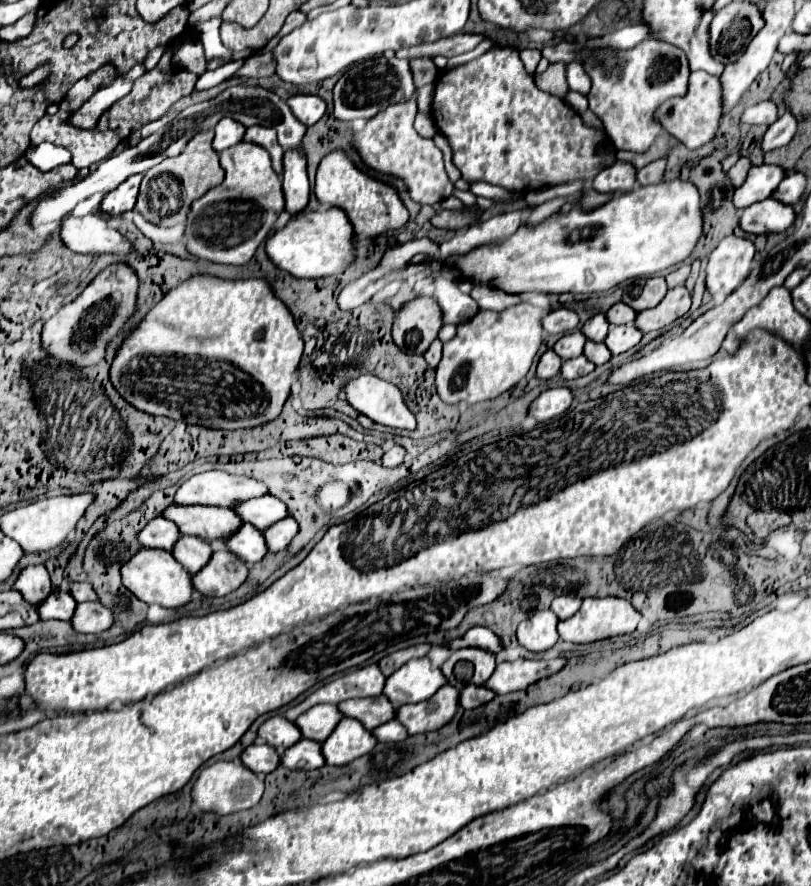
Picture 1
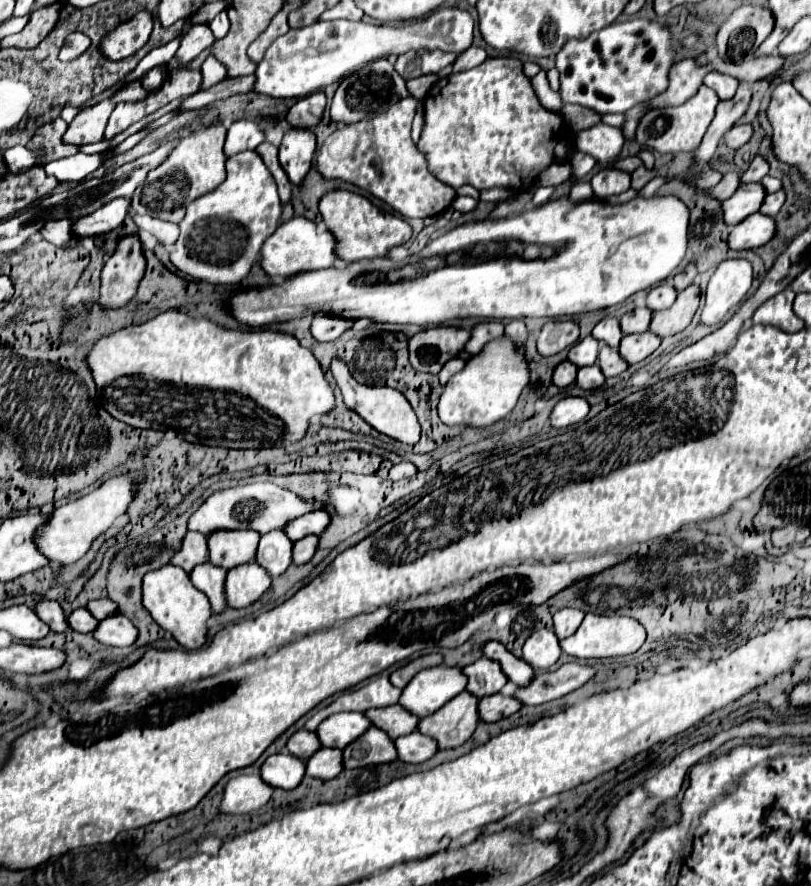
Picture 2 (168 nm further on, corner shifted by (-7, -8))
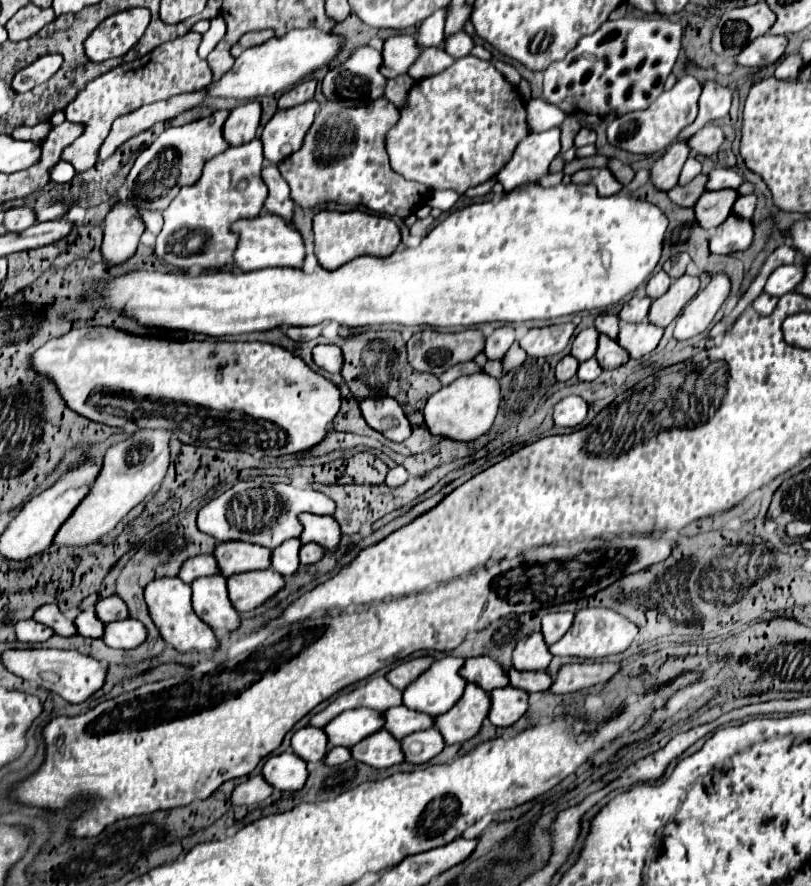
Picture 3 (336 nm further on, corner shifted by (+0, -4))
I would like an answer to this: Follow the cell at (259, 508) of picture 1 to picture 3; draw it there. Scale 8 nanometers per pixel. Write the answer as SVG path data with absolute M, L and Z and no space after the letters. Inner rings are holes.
M303 512L299 516L299 522L303 526L301 530L301 542L317 542L325 548L335 548L337 542L339 542L339 524L335 522L333 516L317 516L317 514L309 514L309 512Z

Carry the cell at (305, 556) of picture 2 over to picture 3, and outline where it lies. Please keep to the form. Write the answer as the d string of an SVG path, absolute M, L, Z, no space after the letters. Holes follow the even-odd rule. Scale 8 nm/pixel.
M313 542L303 544L301 550L299 550L301 564L313 564L313 562L321 560L321 556L323 556L323 548L319 544L313 544Z

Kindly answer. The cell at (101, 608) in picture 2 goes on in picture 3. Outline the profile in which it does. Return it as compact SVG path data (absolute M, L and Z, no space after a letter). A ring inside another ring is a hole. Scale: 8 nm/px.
M109 596L109 598L101 598L97 604L95 604L95 614L97 618L107 624L107 622L113 622L113 620L123 620L129 616L127 608L125 608L125 602L119 598L119 596Z

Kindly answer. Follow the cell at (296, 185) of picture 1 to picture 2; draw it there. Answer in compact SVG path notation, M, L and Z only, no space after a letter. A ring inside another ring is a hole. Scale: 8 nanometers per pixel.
M290 128L284 134L278 148L278 160L294 186L298 186L312 168L314 152L316 152L316 136L312 130L300 132L300 128Z

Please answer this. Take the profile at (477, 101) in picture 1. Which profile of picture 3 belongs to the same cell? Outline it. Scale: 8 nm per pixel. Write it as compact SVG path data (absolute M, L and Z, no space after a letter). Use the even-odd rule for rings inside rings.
M465 56L455 60L447 70L413 84L401 110L401 120L393 132L389 132L387 148L393 168L397 168L397 172L405 178L421 182L431 190L451 188L463 194L467 188L479 186L497 176L527 134L527 110L517 88L507 82L493 62Z

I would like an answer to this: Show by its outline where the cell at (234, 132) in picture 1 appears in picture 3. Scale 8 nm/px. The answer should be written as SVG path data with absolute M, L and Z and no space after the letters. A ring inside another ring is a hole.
M247 102L235 108L223 126L225 142L229 146L241 146L245 142L251 142L257 136L259 118L261 118L259 102Z

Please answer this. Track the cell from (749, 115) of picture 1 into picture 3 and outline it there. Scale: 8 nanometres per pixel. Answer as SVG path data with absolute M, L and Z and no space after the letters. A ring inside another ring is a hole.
M707 124L689 138L689 146L693 148L693 154L703 154L703 156L717 154L723 142L725 142L725 134L717 124Z

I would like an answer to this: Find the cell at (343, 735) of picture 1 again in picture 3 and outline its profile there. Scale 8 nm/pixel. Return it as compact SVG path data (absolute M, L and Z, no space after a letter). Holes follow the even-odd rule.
M379 730L361 740L351 748L351 756L359 762L365 762L373 768L389 768L403 760L403 752L399 742L387 732Z

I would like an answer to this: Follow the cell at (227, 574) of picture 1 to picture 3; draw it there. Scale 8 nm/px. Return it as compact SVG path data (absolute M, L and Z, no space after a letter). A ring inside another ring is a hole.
M271 568L241 572L227 578L229 600L237 612L249 612L255 606L263 604L269 596L283 588L283 584L283 576Z

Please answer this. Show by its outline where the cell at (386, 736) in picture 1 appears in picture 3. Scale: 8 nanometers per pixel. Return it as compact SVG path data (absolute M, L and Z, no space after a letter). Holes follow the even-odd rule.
M435 728L413 732L413 734L405 736L403 740L399 740L399 744L401 744L401 750L405 754L405 760L411 762L411 764L425 764L425 762L429 762L445 746L443 736Z

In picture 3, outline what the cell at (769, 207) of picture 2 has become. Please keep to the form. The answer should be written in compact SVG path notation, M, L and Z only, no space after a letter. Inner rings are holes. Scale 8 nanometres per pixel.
M747 194L747 196L739 196L735 206L733 206L733 214L741 216L741 218L751 218L757 206L757 196L755 194Z

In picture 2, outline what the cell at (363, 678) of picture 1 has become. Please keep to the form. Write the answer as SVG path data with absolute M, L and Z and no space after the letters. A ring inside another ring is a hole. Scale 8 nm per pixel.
M374 676L370 678L362 688L358 690L346 690L342 692L330 706L318 710L308 722L306 722L306 730L316 730L316 726L326 720L328 716L336 714L336 712L364 712L368 708L382 708L398 704L402 690L394 688L388 680L388 676Z

